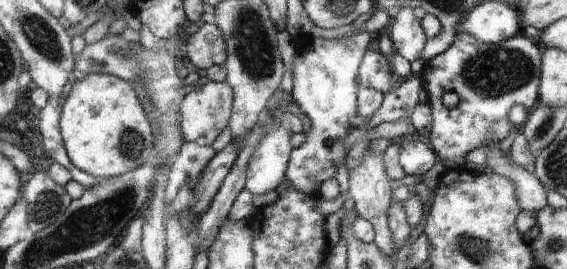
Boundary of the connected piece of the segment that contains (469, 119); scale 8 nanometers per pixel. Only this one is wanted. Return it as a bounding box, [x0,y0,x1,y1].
[421,34,541,170]

